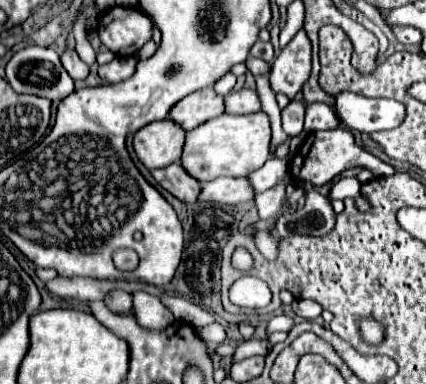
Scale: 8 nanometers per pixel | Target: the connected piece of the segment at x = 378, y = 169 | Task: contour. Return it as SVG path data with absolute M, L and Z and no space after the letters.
M335 129L329 131L319 131L310 134L302 147L298 149L298 153L294 155L292 163L290 163L290 171L296 179L300 181L308 181L312 183L314 187L320 187L320 185L326 185L328 181L332 181L338 173L346 171L346 169L354 169L354 167L360 167L360 169L368 169L372 171L374 177L390 177L396 173L394 167L390 167L388 163L380 161L378 157L374 157L372 153L364 151L360 145L356 145L354 141L354 135L348 129Z

